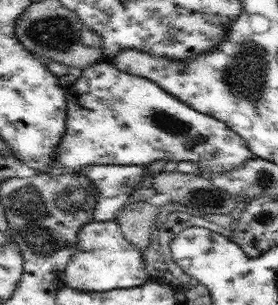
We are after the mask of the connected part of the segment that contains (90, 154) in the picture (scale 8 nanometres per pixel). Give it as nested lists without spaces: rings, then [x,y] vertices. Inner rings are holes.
[[[110,61],[83,69],[67,90],[67,124],[48,172],[76,172],[83,165],[147,165],[158,160],[193,161],[205,173],[240,167],[254,155],[246,140],[223,121],[200,113],[157,83],[120,71]]]

